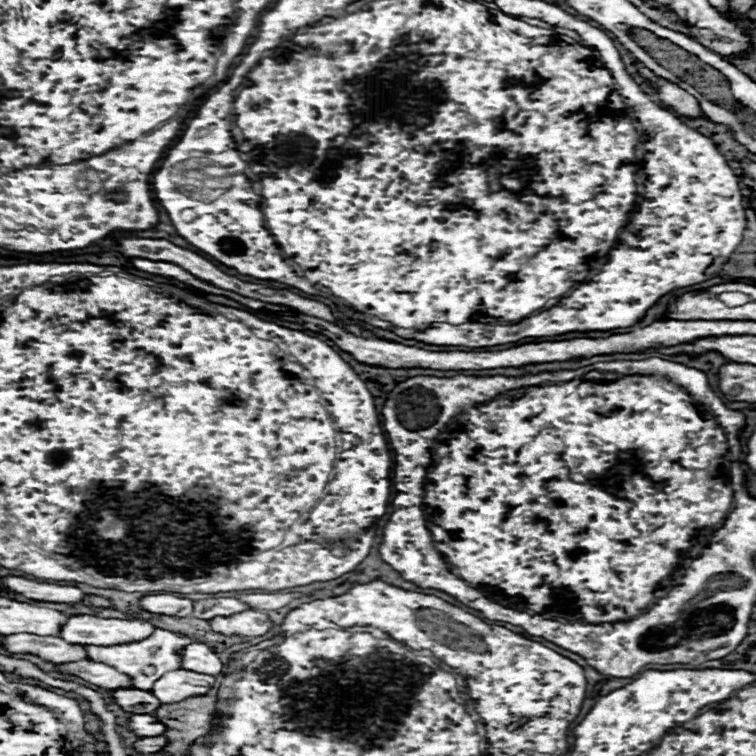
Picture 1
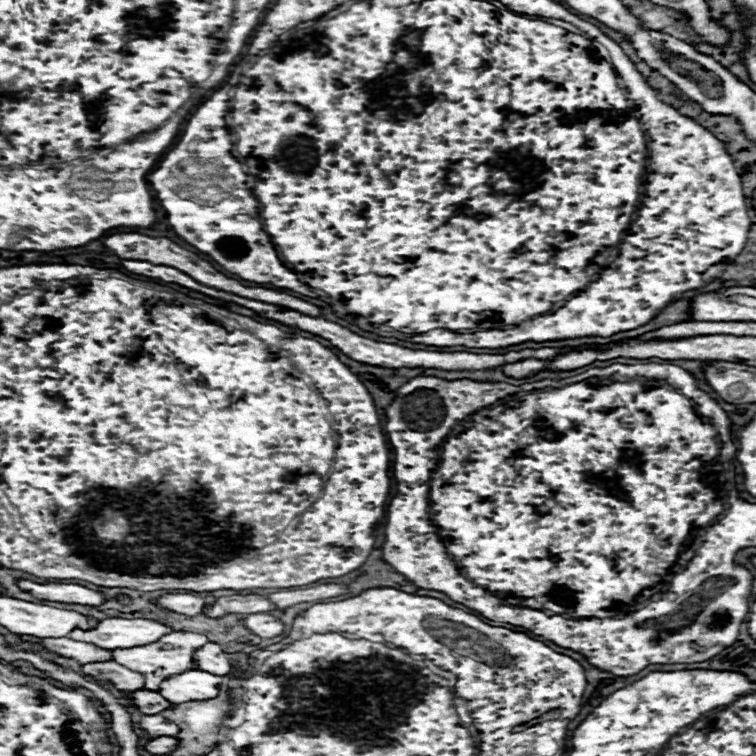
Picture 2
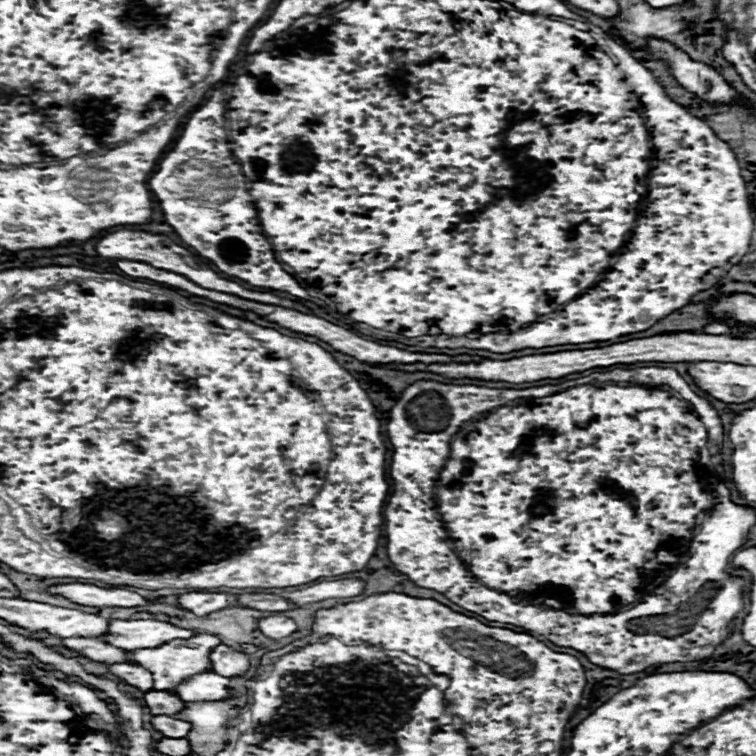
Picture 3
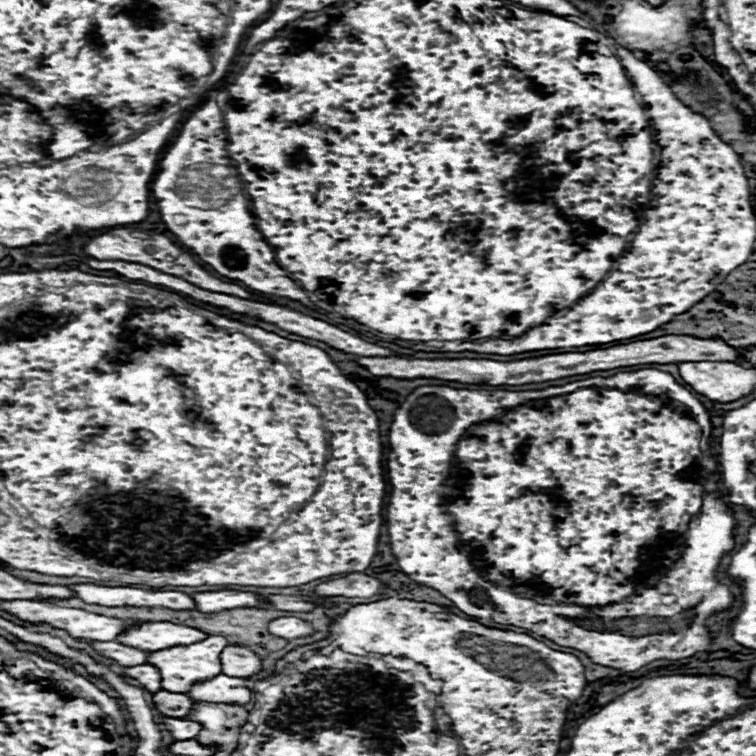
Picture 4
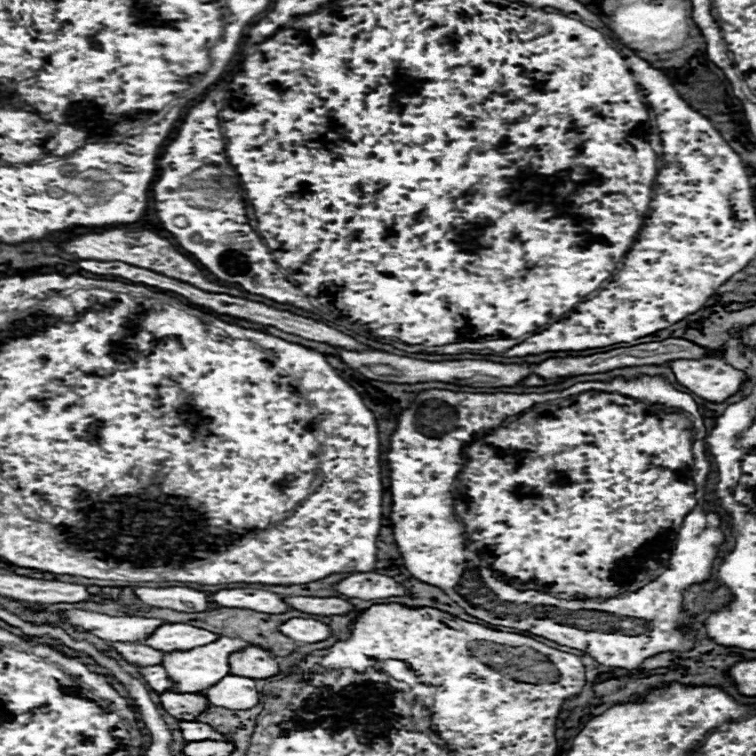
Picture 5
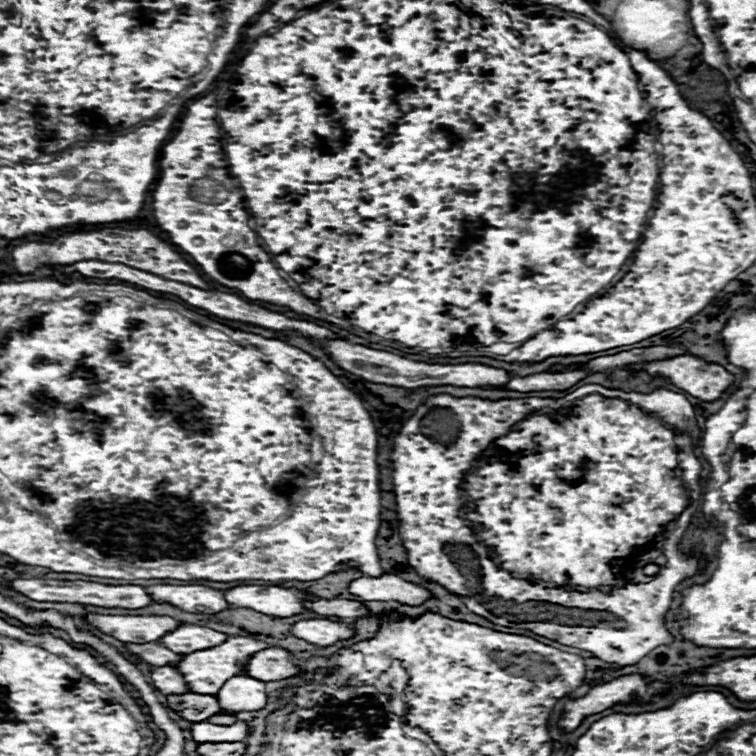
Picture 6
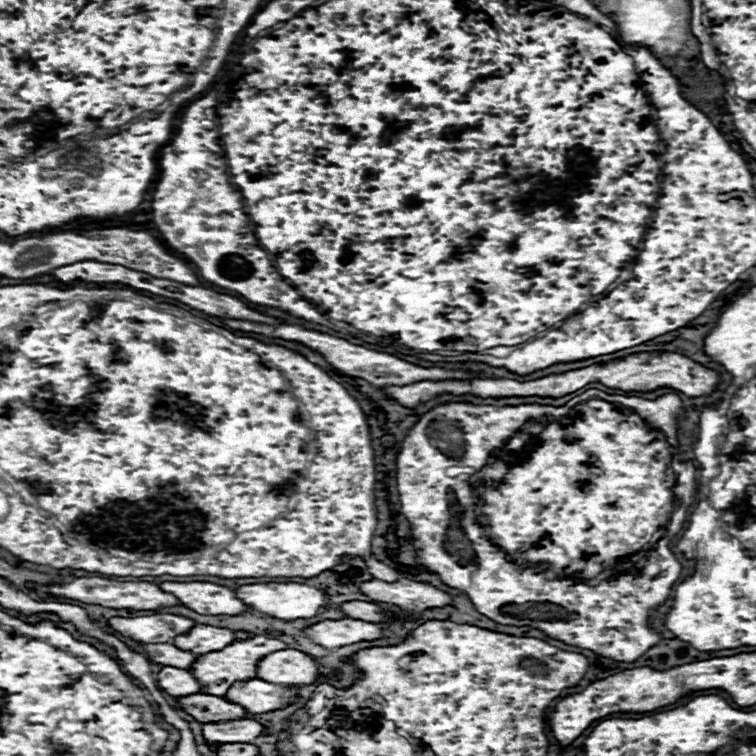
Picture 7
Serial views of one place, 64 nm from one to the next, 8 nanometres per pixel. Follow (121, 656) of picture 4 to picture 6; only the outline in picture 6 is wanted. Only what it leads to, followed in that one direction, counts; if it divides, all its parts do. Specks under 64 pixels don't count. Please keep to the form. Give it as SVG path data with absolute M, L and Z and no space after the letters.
M150 642L150 644L126 644L126 648L132 654L138 654L138 658L150 666L168 666L168 664L178 664L182 660L182 654L170 652L170 648Z

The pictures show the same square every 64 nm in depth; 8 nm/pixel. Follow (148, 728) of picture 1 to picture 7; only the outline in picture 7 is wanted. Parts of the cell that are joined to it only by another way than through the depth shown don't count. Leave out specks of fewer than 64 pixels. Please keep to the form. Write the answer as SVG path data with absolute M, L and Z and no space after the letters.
M236 720L236 722L220 722L220 724L204 724L202 736L208 742L222 742L222 744L234 744L234 742L254 742L258 736L262 736L264 730L244 730L254 728L256 720Z

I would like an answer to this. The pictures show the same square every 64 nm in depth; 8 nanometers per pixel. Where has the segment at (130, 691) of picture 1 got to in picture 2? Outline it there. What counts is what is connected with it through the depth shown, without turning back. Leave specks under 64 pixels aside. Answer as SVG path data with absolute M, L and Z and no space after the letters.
M138 690L132 692L130 700L134 702L134 706L142 712L142 714L160 714L166 708L172 708L174 704L170 704L166 698L162 698L160 692L150 692L150 690Z

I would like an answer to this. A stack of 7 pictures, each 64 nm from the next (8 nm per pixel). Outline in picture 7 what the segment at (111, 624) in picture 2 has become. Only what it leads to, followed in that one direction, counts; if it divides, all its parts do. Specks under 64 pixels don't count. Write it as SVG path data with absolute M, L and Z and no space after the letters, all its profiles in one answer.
M200 624L198 628L192 628L188 634L174 638L174 644L182 650L202 654L202 652L216 652L218 648L226 648L226 644L232 644L234 640L248 640L248 638L254 636L242 630L228 630L228 628Z

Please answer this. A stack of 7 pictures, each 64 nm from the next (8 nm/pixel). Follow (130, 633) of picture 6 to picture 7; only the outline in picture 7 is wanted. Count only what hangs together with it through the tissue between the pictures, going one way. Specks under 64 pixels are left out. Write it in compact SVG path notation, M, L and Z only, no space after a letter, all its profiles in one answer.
M152 614L142 618L112 618L108 620L110 628L118 634L132 638L136 642L154 644L154 642L170 642L174 636L188 632L196 626L194 620L176 616L176 614Z

